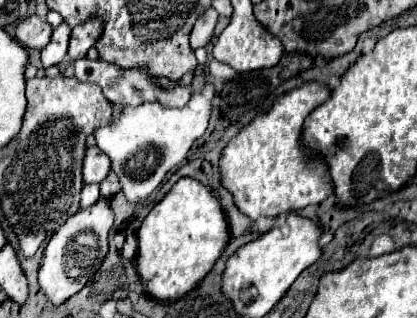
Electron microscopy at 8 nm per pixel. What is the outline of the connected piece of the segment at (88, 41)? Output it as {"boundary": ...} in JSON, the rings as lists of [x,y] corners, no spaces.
{"boundary":[[[94,18],[88,20],[86,24],[80,24],[72,30],[70,36],[70,46],[68,46],[68,58],[70,60],[78,60],[84,58],[86,52],[94,46],[94,42],[98,40],[98,36],[102,34],[102,20]]]}

